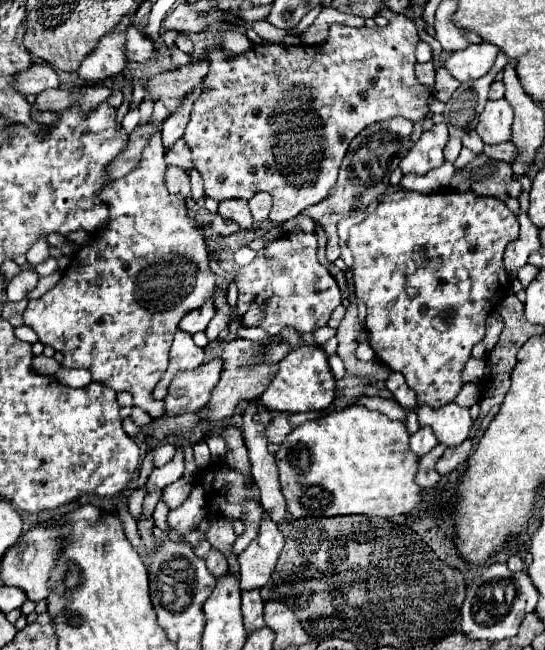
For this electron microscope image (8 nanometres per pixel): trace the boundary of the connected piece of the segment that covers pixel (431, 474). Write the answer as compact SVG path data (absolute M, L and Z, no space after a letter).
M438 444L436 448L432 448L432 452L424 454L420 458L420 468L418 468L418 476L416 476L416 484L422 488L430 488L440 480L440 474L436 472L436 460L444 454L446 446Z

